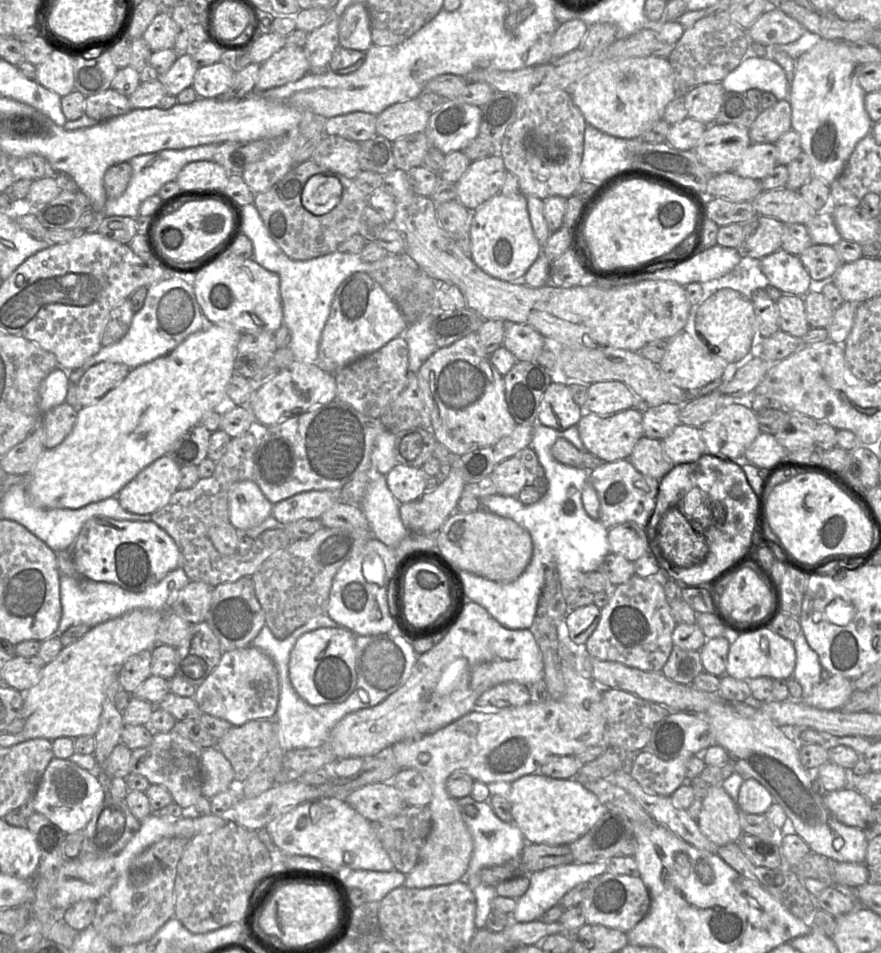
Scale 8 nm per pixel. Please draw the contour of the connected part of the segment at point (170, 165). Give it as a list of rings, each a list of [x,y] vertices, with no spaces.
[[[218,144],[200,145],[183,149],[164,149],[159,152],[133,157],[128,162],[132,167],[132,178],[125,192],[118,198],[106,200],[102,210],[105,217],[139,217],[139,209],[143,201],[157,195],[165,184],[175,181],[180,171],[189,163],[196,161],[213,161]]]

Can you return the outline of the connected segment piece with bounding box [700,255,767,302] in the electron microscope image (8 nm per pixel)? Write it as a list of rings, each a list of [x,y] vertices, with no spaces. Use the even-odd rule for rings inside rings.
[[[743,255],[740,263],[732,272],[709,282],[702,283],[703,295],[700,302],[704,302],[713,293],[722,288],[732,288],[743,296],[750,298],[752,293],[764,288],[764,277],[761,273],[759,261]]]

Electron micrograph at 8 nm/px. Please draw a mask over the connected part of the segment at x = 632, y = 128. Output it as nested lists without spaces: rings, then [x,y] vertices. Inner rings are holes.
[[[660,56],[610,59],[578,80],[570,89],[587,125],[618,138],[636,139],[662,120],[666,106],[678,96],[668,58]]]

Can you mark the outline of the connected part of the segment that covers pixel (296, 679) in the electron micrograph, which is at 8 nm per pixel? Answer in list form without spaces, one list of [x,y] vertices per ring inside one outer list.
[[[343,627],[319,628],[299,637],[289,659],[289,678],[297,694],[310,705],[342,702],[355,690],[356,635]]]

